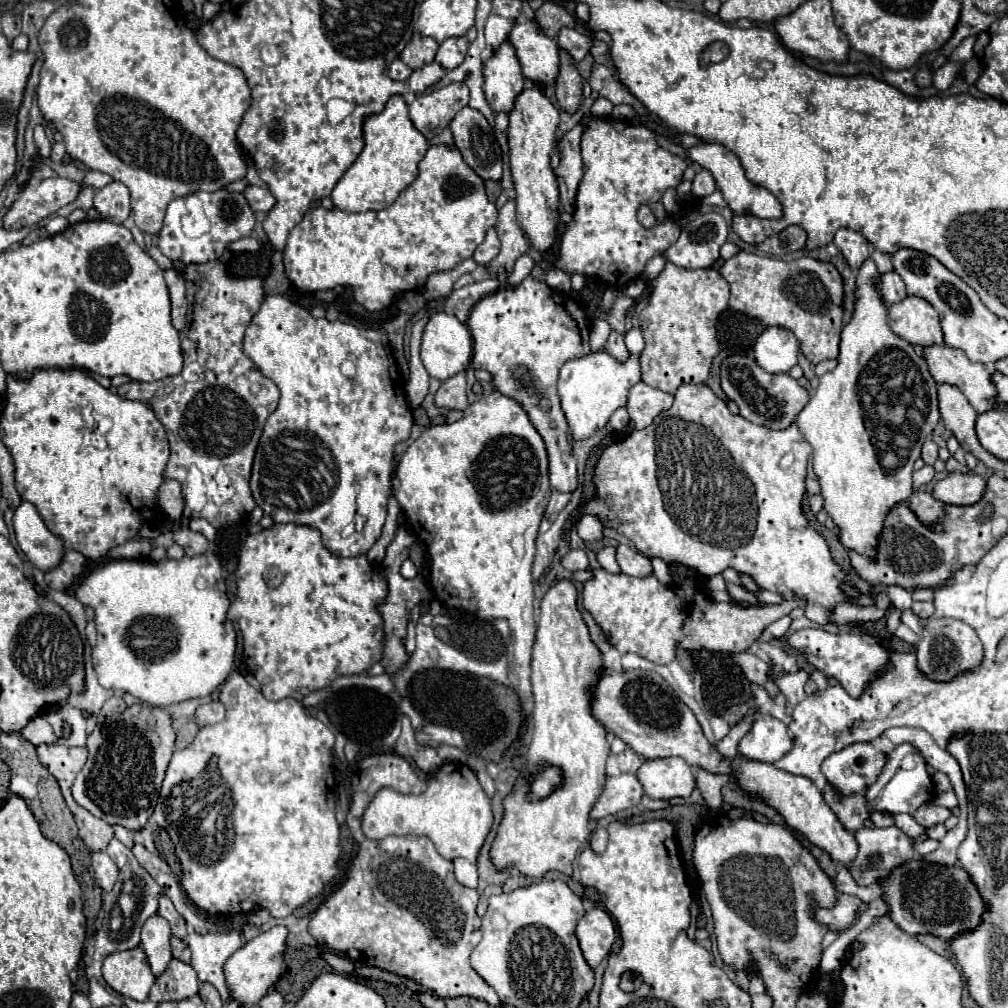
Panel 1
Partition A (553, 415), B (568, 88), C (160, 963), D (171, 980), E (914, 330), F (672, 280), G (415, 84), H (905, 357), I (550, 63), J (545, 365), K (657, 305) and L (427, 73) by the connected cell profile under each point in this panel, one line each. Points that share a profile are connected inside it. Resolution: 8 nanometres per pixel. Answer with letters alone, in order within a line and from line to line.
A J
B
C
D
E
F K
G L
H
I

